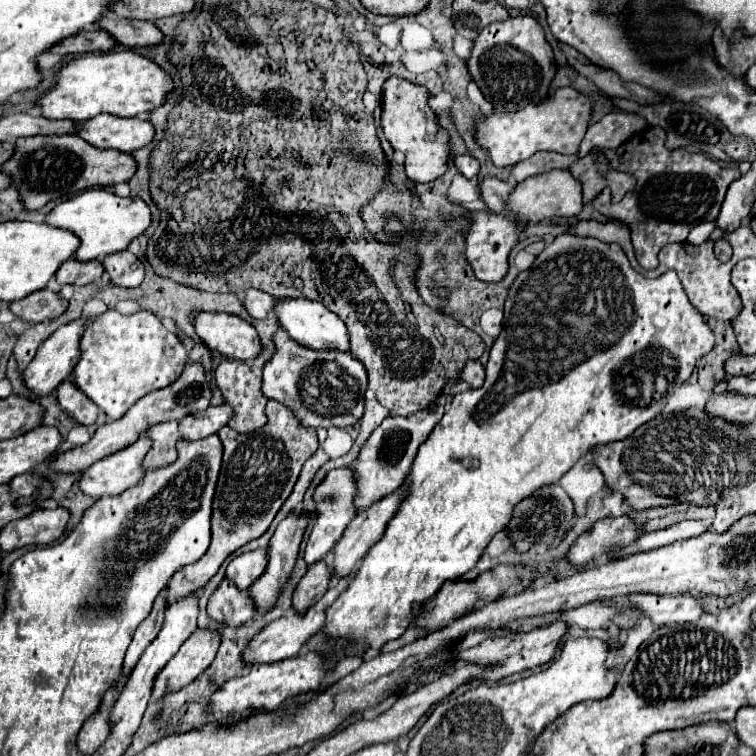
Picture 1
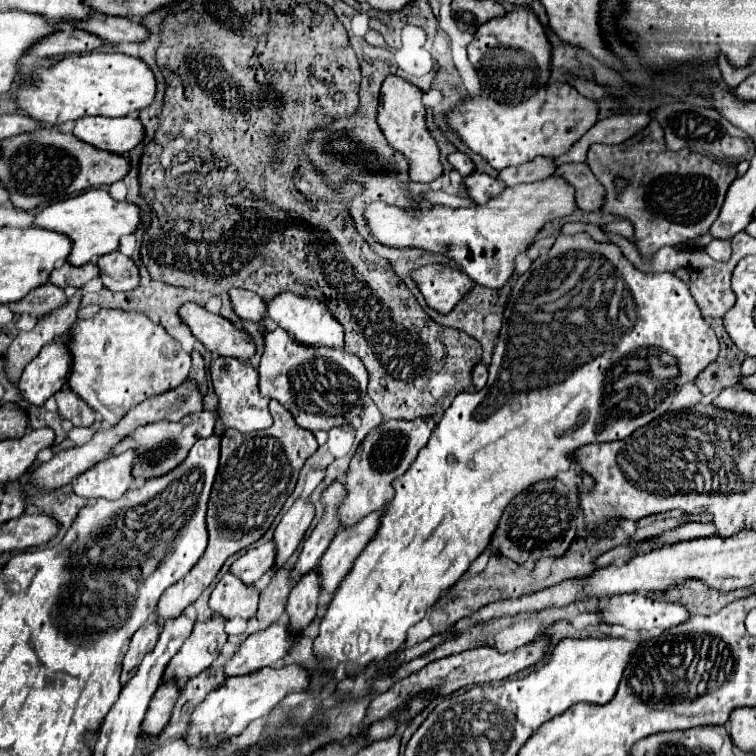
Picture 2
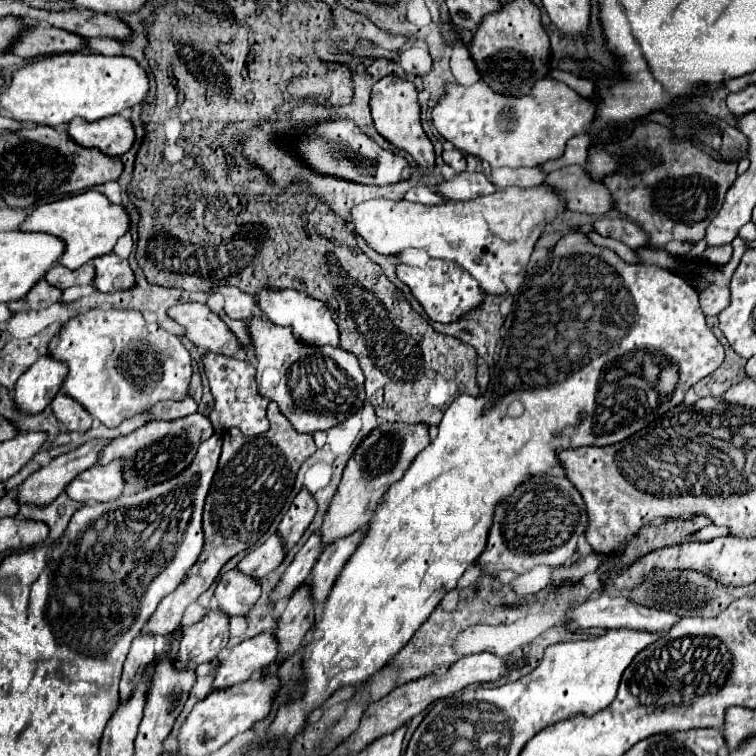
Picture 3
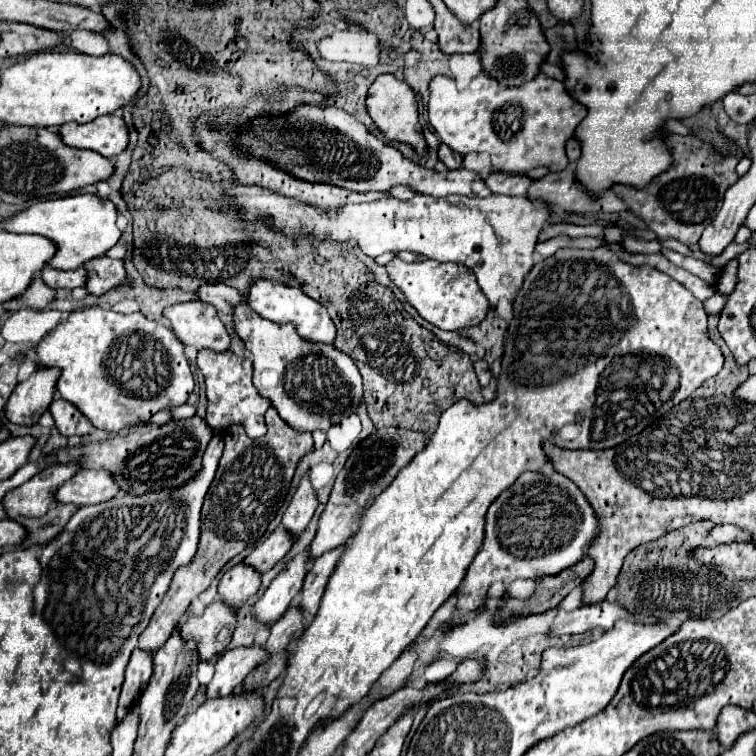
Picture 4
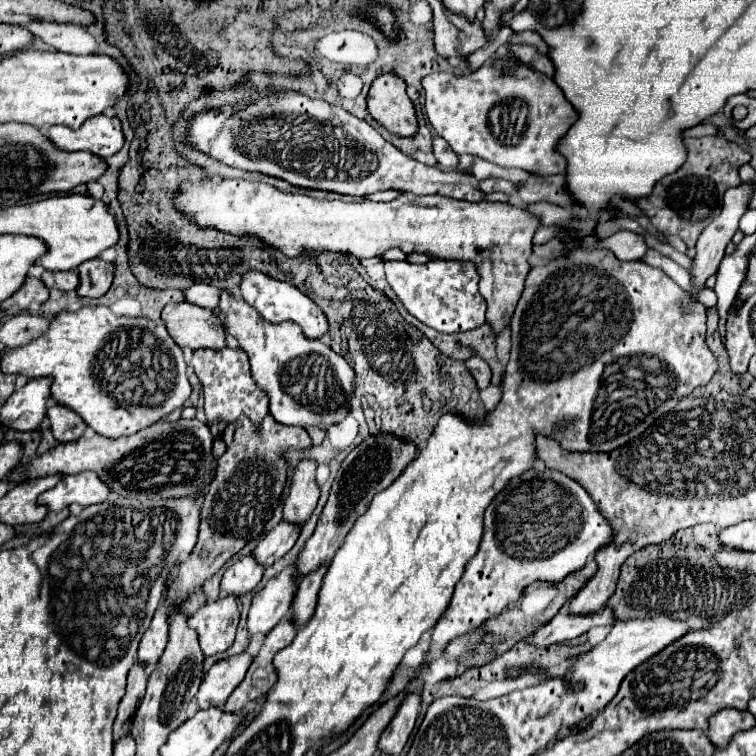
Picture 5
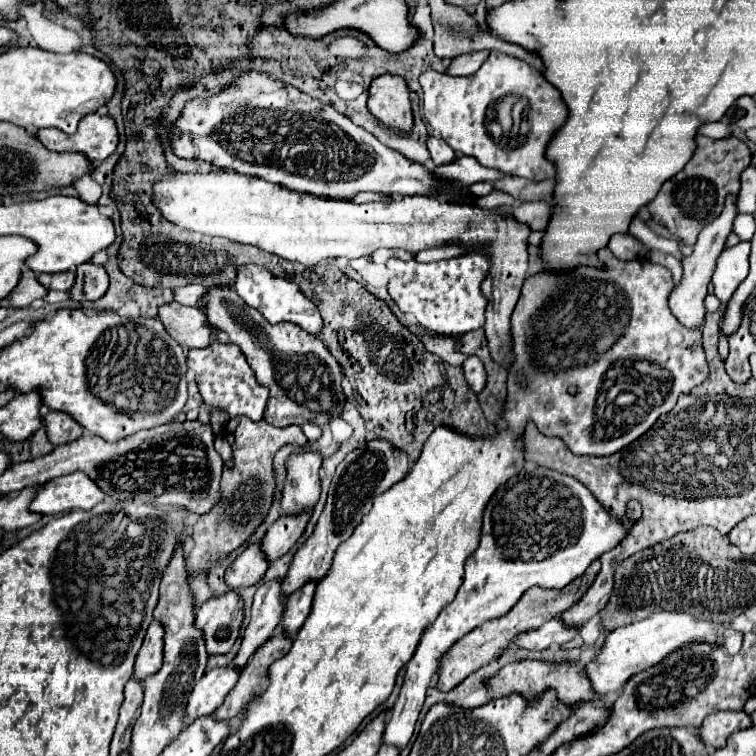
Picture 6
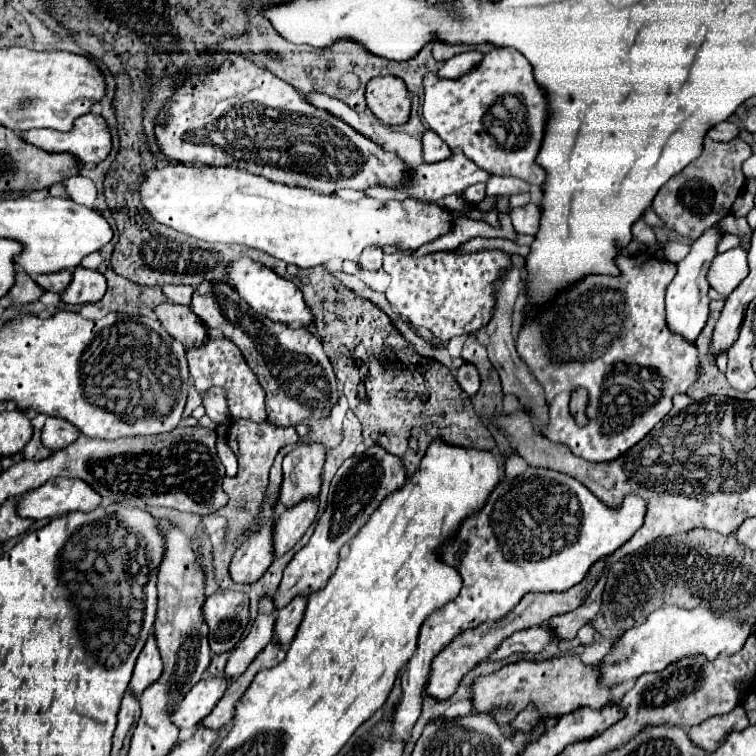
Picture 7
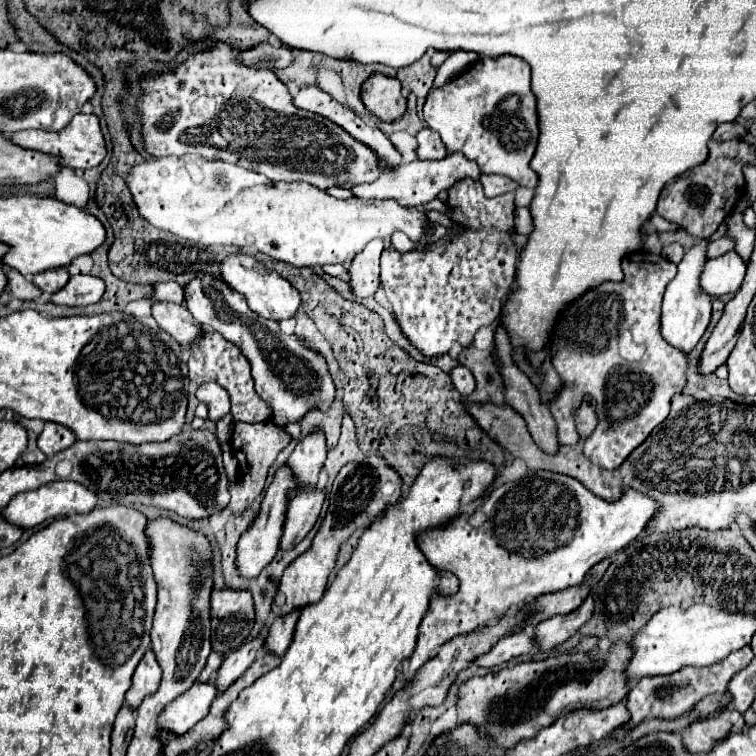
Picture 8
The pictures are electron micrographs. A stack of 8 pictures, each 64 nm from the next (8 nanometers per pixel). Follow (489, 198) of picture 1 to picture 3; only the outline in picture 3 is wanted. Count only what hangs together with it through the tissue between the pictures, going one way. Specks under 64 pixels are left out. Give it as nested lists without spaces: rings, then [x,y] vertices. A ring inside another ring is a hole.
[[[458,172],[448,180],[440,180],[436,184],[436,192],[448,200],[474,200],[480,196],[492,194],[496,188],[492,188],[490,180],[482,172]]]

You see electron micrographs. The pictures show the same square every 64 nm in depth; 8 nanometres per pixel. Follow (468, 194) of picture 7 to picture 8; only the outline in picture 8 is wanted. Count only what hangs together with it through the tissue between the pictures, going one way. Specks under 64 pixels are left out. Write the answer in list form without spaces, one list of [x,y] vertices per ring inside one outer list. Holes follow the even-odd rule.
[[[466,178],[454,184],[448,190],[448,218],[464,228],[464,234],[446,236],[436,244],[428,246],[426,250],[412,250],[412,252],[398,252],[394,248],[386,248],[382,252],[382,286],[388,294],[396,322],[402,334],[410,340],[410,344],[420,350],[428,358],[436,358],[450,352],[450,344],[458,342],[462,348],[468,348],[474,342],[474,334],[482,326],[490,326],[500,318],[502,298],[510,292],[514,274],[516,274],[516,258],[518,246],[512,238],[514,232],[515,192],[509,192],[509,206],[503,204],[503,194],[494,198],[487,198],[482,192],[482,184],[476,180]]]

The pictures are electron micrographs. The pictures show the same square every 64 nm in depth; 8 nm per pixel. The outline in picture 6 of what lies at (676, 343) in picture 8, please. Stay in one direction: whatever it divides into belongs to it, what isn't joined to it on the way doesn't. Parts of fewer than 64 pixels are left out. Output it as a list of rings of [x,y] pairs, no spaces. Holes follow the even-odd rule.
[[[728,198],[726,200],[726,206],[724,206],[724,212],[712,222],[708,224],[700,236],[698,236],[698,242],[694,244],[694,252],[682,260],[682,280],[674,286],[674,290],[670,292],[670,298],[668,298],[668,304],[670,304],[670,312],[674,314],[674,318],[688,330],[694,330],[694,328],[700,328],[702,322],[704,322],[704,316],[706,316],[706,308],[704,308],[704,298],[706,298],[706,288],[710,284],[710,278],[712,278],[712,268],[716,266],[716,258],[720,256],[720,252],[724,250],[724,242],[728,238],[728,234],[732,232],[732,222],[734,222],[734,216],[736,216],[736,198]]]

